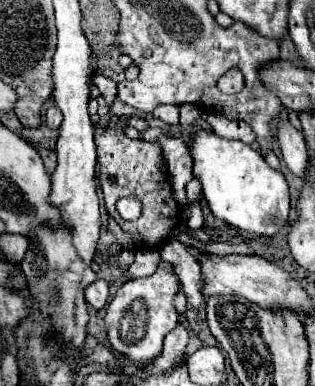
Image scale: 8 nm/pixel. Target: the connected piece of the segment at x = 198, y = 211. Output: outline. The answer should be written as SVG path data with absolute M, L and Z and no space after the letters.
M194 202L189 207L189 212L189 217L186 219L187 225L193 230L202 228L204 223L204 217L200 202Z

